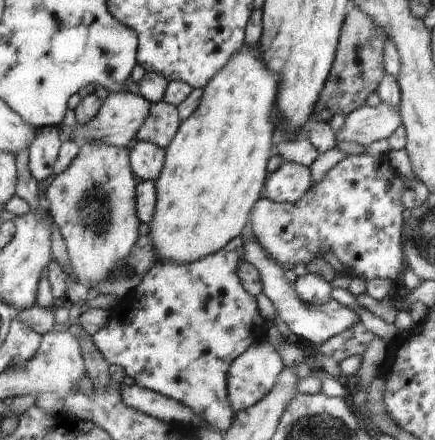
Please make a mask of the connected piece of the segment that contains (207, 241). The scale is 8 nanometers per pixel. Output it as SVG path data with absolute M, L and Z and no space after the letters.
M244 47L235 54L228 65L223 70L219 71L212 81L203 88L203 93L197 106L197 109L181 122L177 133L173 136L172 142L166 147L167 159L164 162L164 169L154 182L156 185L156 204L153 212L153 217L150 221L148 235L154 245L154 251L158 255L158 261L171 262L176 264L190 264L196 262L208 255L215 254L216 251L223 250L233 238L241 237L248 229L250 215L254 209L257 199L261 197L261 189L267 177L267 163L271 157L271 147L273 147L273 129L275 125L271 123L271 109L273 109L273 101L275 95L279 93L279 81L276 81L272 73L269 73L267 61L263 57L263 51L245 50Z

